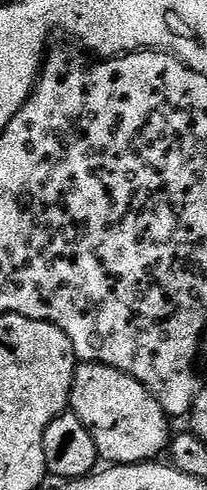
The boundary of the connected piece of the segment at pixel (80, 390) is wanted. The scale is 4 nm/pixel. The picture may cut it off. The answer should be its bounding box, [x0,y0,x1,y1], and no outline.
[69,362,173,466]

